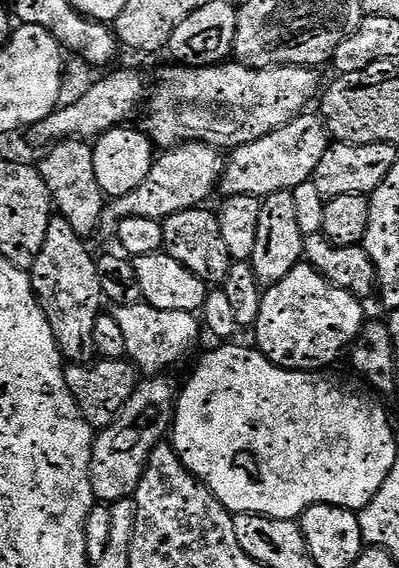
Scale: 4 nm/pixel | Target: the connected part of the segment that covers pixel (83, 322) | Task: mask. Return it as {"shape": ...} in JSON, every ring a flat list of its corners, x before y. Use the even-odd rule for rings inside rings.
{"shape":[[53,216,46,228,42,252,38,252,30,271,38,304,60,345,61,355,68,360,79,359,76,357,91,344,91,334,96,330,96,313,102,303,97,259,88,255,84,244,85,239,77,235,64,218]]}

